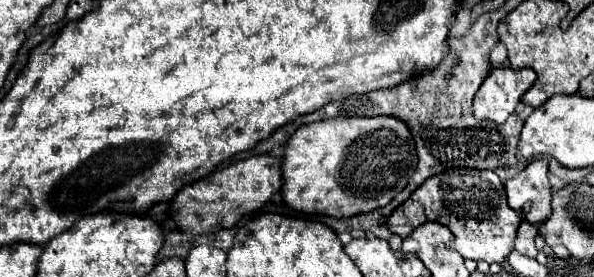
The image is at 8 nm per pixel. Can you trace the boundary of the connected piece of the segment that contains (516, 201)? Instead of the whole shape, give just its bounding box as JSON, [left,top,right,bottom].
[505,159,551,223]

